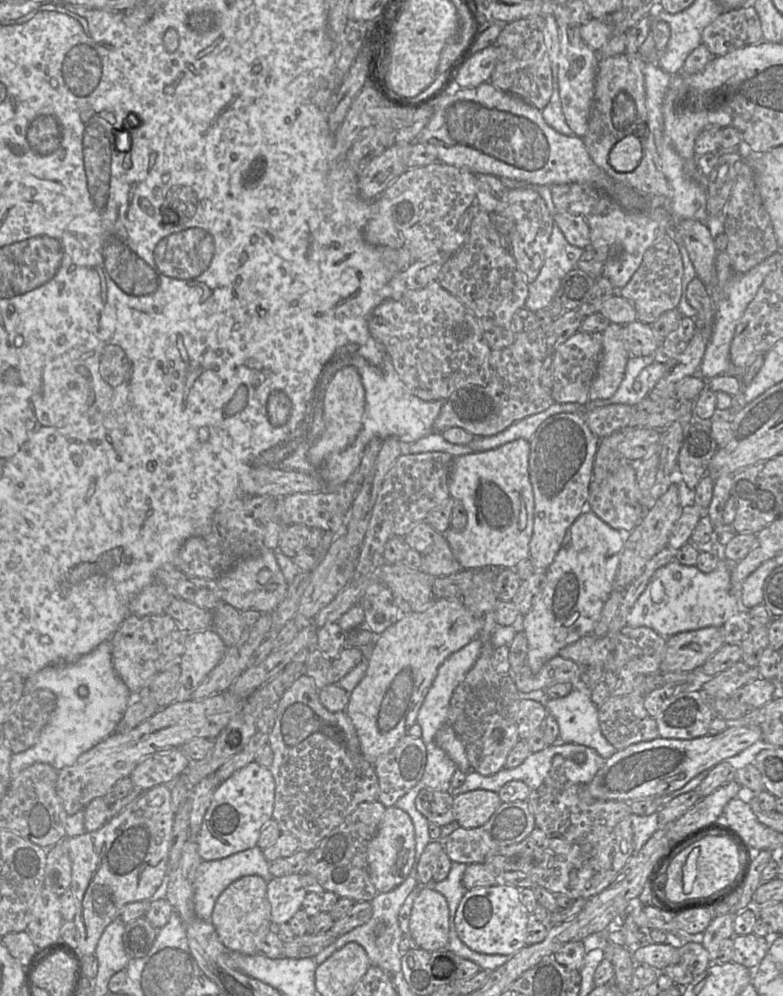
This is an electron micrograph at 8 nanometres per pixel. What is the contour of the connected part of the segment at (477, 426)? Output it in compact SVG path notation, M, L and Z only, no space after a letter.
M520 308L513 315L512 330L514 342L506 348L491 351L491 378L488 385L460 389L446 399L433 423L432 432L442 433L449 428L459 427L475 437L492 436L517 421L547 410L554 403L551 392L546 391L540 383L541 370L548 352L546 332L538 317L527 308Z

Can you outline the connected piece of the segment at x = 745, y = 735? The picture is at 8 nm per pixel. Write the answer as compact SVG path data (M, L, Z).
M729 726L717 735L690 740L658 737L617 751L605 760L604 765L586 786L590 795L598 800L631 802L664 797L685 786L701 772L735 757L758 741L762 741L760 728L744 726Z

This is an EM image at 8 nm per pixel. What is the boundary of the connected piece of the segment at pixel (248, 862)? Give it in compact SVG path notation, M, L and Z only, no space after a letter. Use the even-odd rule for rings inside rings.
M257 846L219 860L202 861L196 871L194 882L196 915L202 920L210 921L219 896L230 884L242 877L257 875L268 883L274 878L269 871L269 867L270 862L265 859L263 850Z

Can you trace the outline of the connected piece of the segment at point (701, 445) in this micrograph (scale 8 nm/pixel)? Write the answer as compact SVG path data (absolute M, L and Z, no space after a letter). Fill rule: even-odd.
M692 411L690 422L683 428L683 443L678 455L678 465L682 481L690 489L695 490L701 479L707 474L709 463L717 450L718 445L713 436L711 426L695 421L695 415L693 415Z

